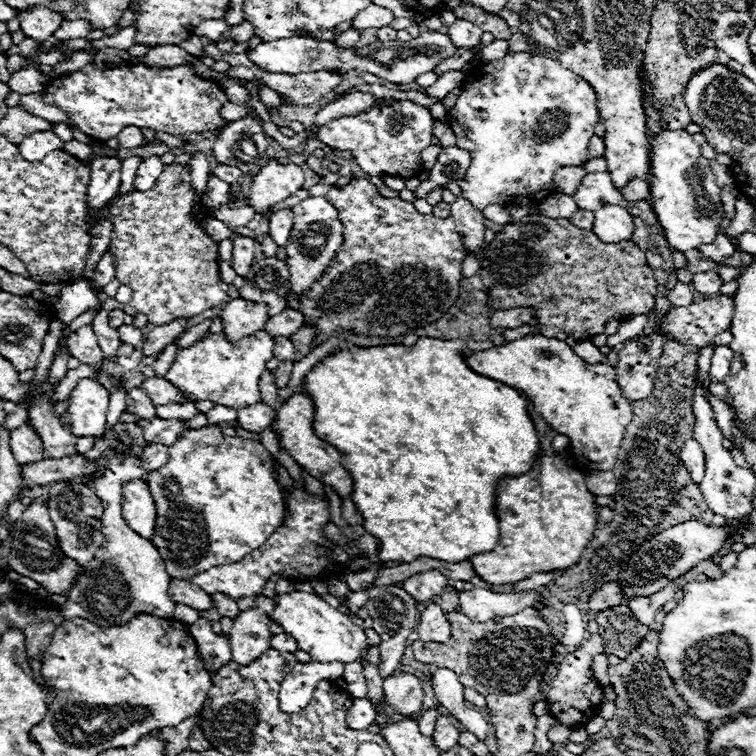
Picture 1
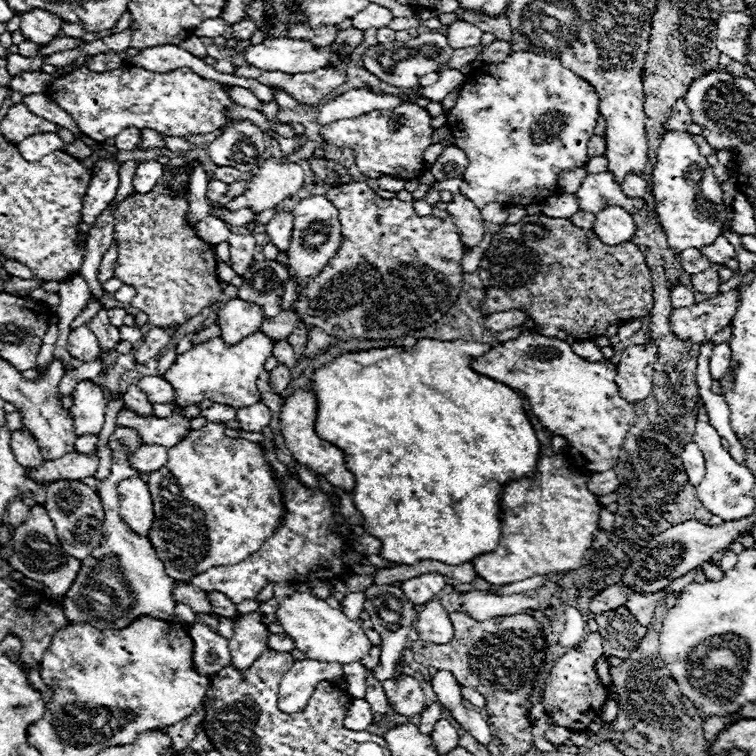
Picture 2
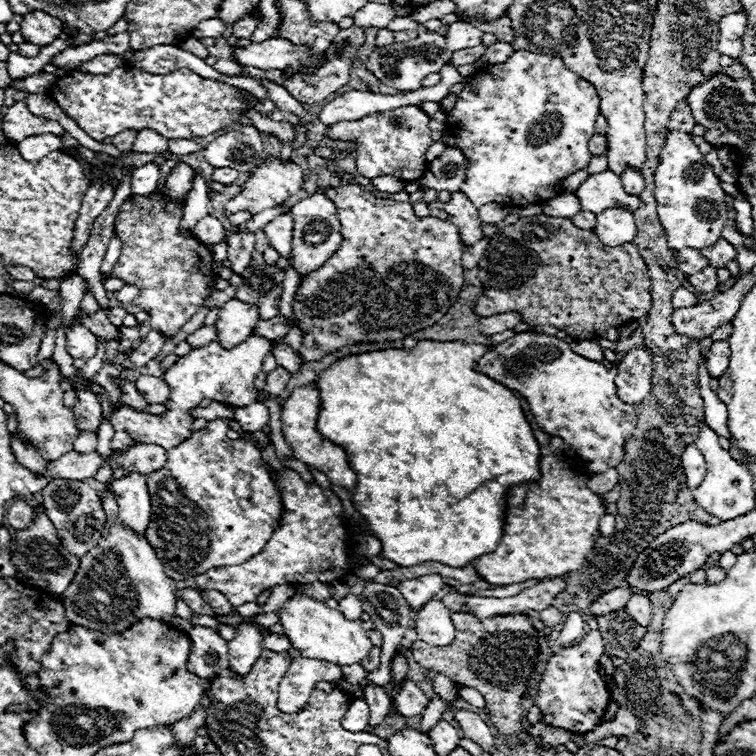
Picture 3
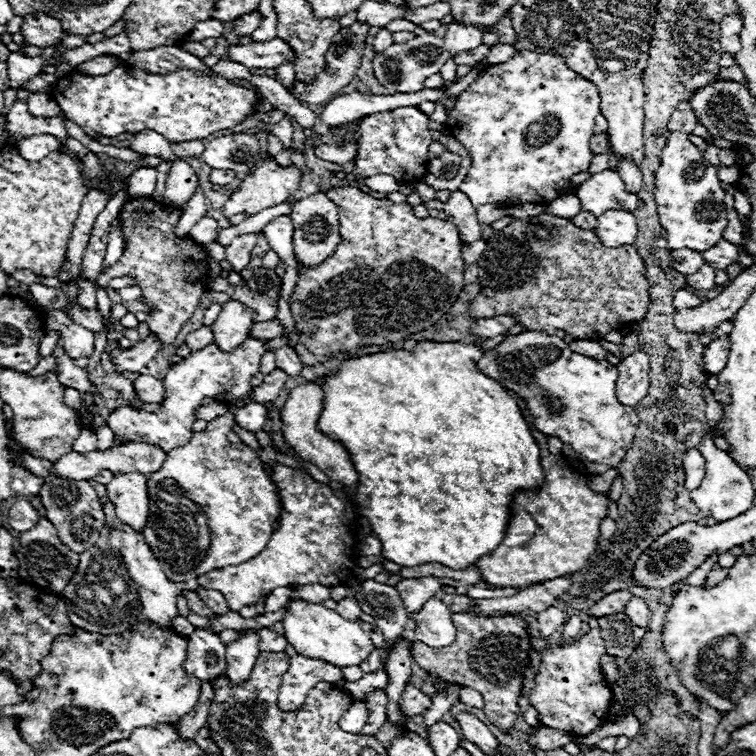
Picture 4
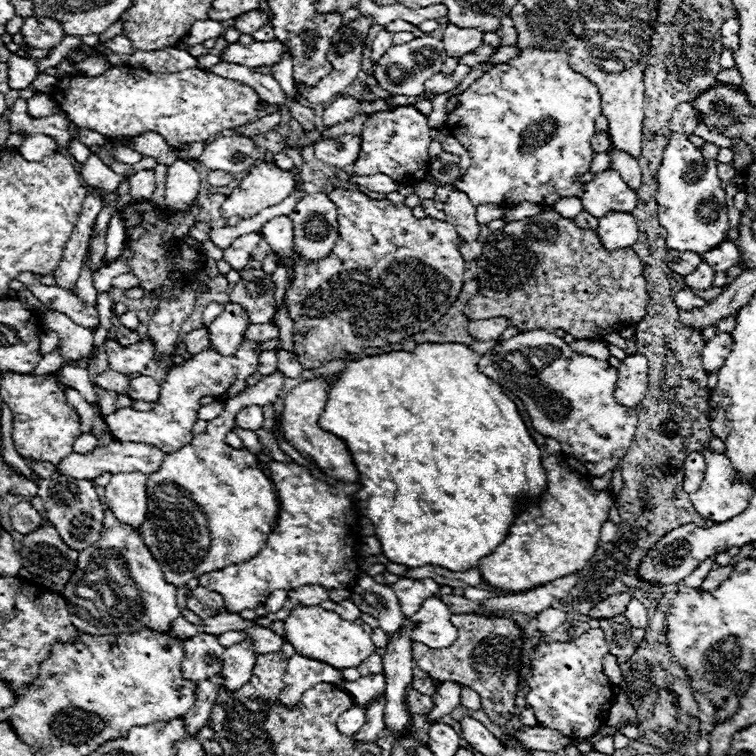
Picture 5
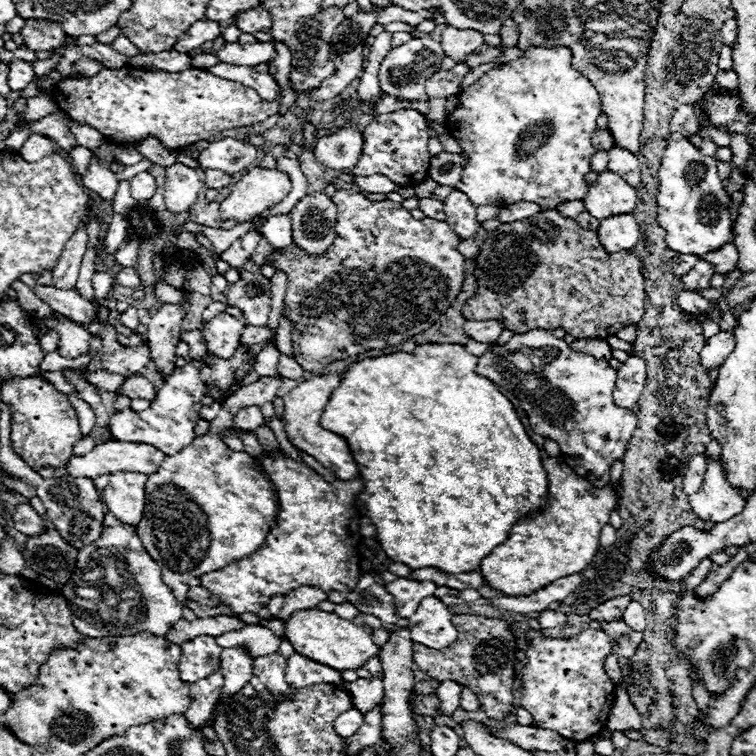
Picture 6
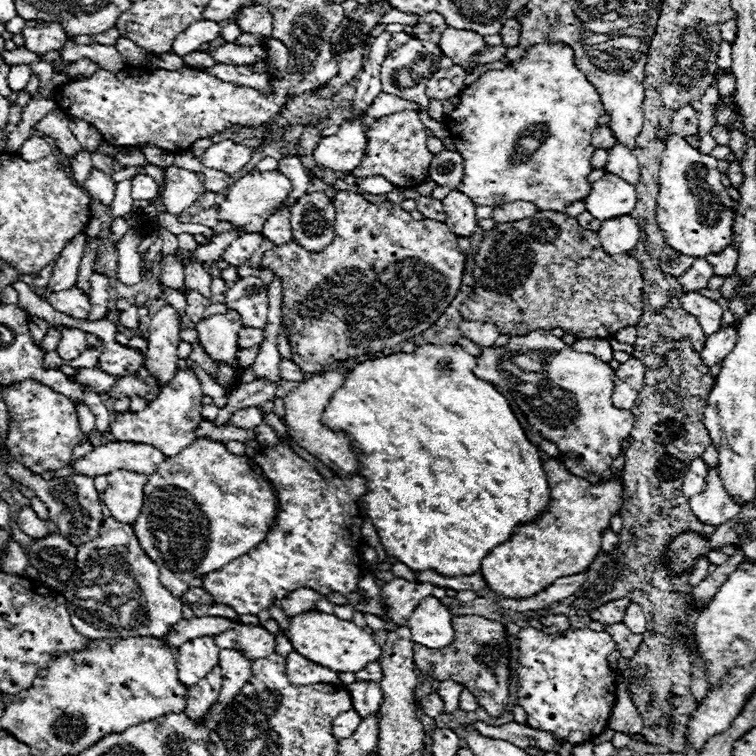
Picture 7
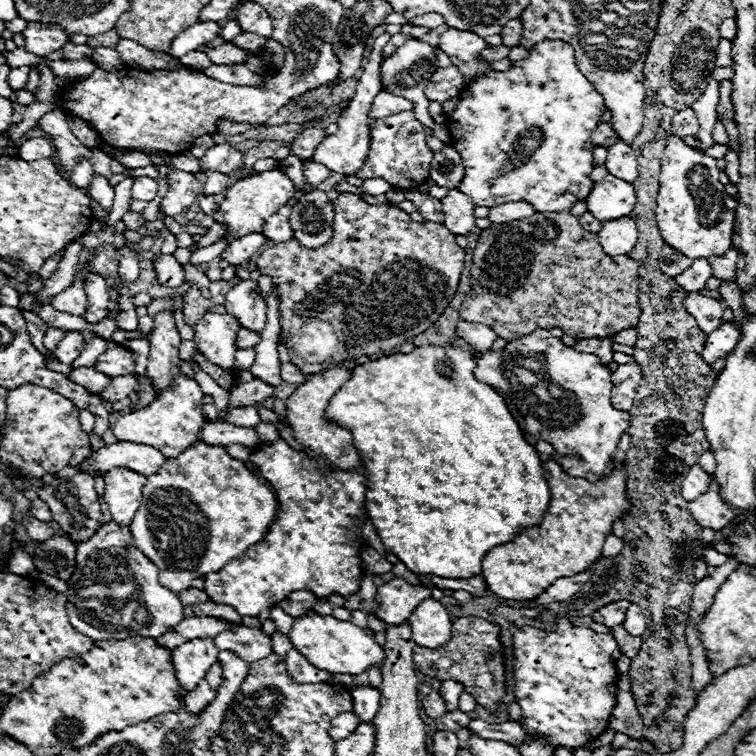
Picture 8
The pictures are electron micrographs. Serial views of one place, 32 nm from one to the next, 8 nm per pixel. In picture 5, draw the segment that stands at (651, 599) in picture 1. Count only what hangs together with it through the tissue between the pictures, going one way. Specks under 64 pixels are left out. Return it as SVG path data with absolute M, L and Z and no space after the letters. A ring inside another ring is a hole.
M632 598L630 604L624 610L626 620L630 620L630 624L634 624L634 628L646 628L648 626L648 616L646 616L646 608L642 606L640 600Z

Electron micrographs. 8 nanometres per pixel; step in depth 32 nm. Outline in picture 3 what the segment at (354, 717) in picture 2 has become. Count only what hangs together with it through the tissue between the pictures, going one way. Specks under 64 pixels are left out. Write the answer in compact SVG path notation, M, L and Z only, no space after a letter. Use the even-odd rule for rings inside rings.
M356 698L352 700L346 716L342 718L342 728L346 728L348 732L362 732L368 726L368 718L370 718L368 704Z

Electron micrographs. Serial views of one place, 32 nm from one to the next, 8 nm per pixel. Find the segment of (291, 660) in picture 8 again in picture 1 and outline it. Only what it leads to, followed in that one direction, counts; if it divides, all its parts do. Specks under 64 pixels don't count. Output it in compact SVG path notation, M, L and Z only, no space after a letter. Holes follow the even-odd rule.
M296 662L296 666L284 676L280 688L282 712L300 712L308 706L312 692L320 680L342 678L344 666L340 662Z

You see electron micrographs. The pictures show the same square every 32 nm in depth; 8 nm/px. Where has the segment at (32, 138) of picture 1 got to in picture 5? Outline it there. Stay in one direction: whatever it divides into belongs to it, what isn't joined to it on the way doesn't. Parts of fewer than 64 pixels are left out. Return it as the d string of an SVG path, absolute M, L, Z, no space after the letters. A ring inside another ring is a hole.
M32 134L24 140L24 144L18 148L18 152L22 154L24 160L28 162L38 162L42 160L44 156L52 154L56 150L56 142L50 138L50 136L44 136L44 134Z

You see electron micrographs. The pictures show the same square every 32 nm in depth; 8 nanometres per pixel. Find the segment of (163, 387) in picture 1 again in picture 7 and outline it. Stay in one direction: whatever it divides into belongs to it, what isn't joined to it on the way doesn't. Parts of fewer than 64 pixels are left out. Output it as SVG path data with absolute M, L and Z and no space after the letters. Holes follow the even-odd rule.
M122 376L122 378L118 378L118 384L114 384L114 388L110 392L106 392L106 394L118 400L118 398L124 398L124 396L128 396L128 398L130 396L144 396L146 392L148 392L148 388L140 378Z

